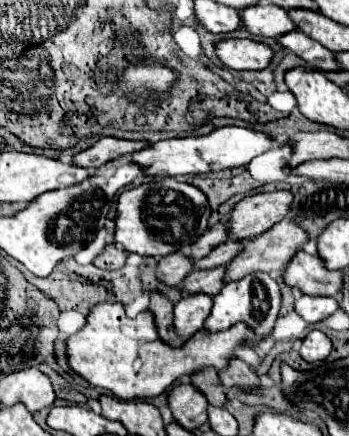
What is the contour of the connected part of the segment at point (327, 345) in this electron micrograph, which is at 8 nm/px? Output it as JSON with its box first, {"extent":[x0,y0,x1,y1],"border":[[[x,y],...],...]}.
{"extent":[300,329,332,363],"border":[[[314,329],[304,337],[302,347],[300,347],[300,355],[304,361],[316,363],[316,361],[326,359],[330,355],[330,349],[332,349],[332,341],[328,339],[328,335]]]}

